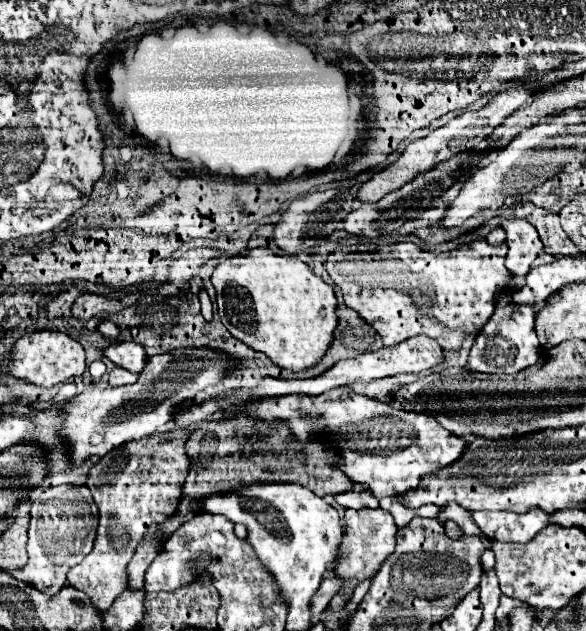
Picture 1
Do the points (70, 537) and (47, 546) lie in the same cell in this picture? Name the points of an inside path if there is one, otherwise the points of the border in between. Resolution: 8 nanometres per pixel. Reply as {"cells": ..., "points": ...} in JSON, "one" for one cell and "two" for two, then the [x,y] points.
{"cells":"one","points":[[58,547]]}

